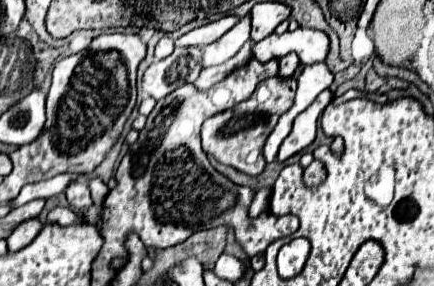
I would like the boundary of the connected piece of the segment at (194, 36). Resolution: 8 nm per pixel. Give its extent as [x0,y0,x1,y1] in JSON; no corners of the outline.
[175,16,239,46]

